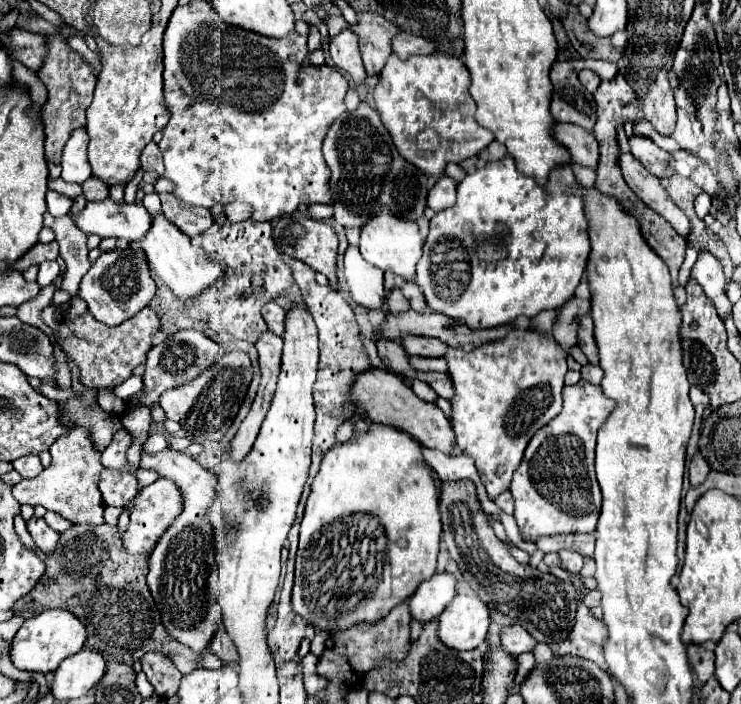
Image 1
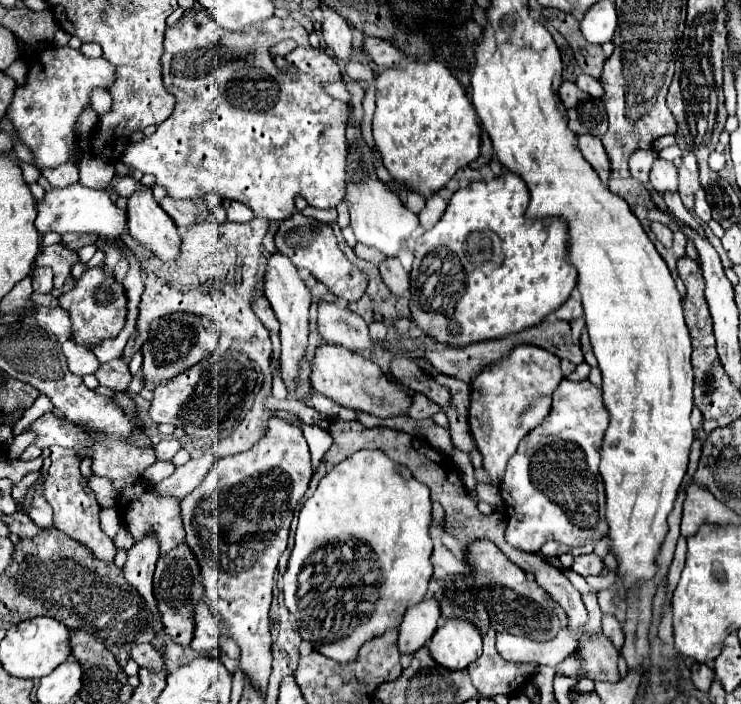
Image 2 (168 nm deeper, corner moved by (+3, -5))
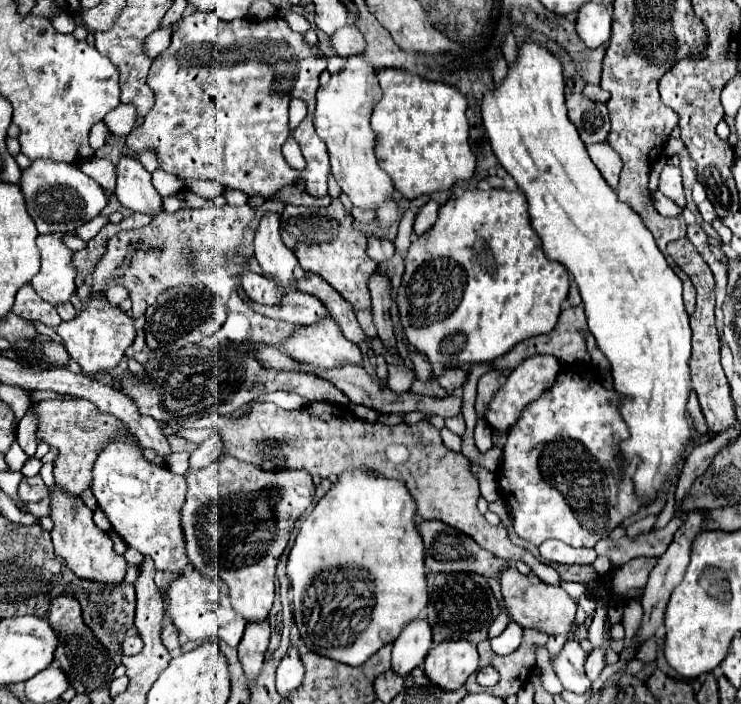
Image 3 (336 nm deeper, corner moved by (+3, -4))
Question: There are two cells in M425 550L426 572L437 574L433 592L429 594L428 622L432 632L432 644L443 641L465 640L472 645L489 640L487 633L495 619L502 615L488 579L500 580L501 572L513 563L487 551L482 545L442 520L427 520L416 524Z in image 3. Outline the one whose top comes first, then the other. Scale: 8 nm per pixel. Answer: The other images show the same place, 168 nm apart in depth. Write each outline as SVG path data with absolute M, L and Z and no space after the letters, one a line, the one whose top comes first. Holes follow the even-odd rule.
M427 520L416 524L417 532L422 538L425 550L424 565L426 572L439 574L441 572L474 572L483 575L486 579L500 580L501 572L512 566L513 563L499 557L494 557L493 553L487 551L482 545L462 533L458 529L445 524L442 520Z
M441 572L435 577L433 592L429 594L428 622L432 632L432 644L443 641L465 640L472 645L489 640L487 633L495 619L502 615L493 589L486 577L474 572Z

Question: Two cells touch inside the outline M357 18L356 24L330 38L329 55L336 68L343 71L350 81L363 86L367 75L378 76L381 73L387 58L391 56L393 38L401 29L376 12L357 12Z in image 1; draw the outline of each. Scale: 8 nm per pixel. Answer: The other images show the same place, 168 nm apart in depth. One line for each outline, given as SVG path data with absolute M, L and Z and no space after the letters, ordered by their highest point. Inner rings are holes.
M357 12L356 24L349 26L359 39L359 49L367 75L378 76L392 53L392 41L400 27L376 12Z
M349 28L342 29L330 38L329 55L336 68L343 71L350 81L363 86L367 73L359 49L359 39Z

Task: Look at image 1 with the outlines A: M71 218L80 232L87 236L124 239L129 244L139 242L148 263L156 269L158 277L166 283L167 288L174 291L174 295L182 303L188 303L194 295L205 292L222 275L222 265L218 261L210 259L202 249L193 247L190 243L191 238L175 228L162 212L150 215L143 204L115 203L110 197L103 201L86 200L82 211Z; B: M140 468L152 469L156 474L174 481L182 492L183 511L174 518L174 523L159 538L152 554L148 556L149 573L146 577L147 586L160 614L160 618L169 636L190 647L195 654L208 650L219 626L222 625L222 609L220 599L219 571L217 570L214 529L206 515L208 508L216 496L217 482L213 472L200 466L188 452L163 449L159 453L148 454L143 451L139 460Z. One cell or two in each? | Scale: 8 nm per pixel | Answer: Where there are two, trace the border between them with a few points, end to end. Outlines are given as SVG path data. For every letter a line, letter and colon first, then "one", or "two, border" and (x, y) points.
A: two, border (151, 215), (149, 228), (140, 241)
B: one

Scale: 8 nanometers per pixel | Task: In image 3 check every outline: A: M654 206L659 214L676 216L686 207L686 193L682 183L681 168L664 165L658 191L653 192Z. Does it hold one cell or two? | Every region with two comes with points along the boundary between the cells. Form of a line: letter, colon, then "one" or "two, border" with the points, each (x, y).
A: two, border (658, 189), (668, 199), (683, 209)

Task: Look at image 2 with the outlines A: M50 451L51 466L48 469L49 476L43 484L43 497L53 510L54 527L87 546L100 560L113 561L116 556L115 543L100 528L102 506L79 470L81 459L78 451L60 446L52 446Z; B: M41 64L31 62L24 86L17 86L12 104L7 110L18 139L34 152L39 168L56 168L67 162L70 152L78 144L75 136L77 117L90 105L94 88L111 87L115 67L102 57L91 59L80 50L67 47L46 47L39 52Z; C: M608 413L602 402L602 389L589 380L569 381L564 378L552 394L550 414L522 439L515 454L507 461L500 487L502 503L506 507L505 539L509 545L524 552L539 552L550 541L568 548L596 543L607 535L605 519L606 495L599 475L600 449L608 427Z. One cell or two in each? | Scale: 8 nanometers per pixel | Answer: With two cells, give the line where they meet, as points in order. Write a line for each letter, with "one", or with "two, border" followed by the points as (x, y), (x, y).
A: one
B: one
C: one

